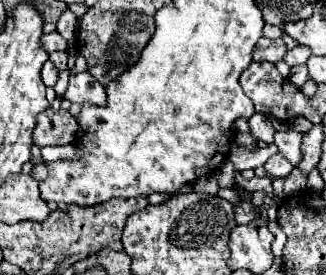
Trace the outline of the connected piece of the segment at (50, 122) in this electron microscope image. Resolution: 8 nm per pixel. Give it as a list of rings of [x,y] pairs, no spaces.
[[[47,108],[37,116],[37,126],[33,130],[33,144],[39,148],[69,144],[75,140],[77,130],[79,124],[67,110]]]

